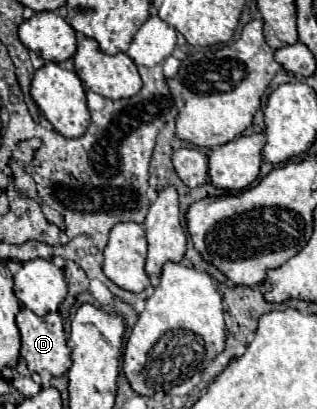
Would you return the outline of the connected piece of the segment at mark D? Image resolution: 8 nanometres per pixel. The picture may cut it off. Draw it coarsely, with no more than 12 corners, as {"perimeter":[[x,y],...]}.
{"perimeter":[[21,308],[21,356],[29,372],[57,378],[71,358],[59,314]]}

